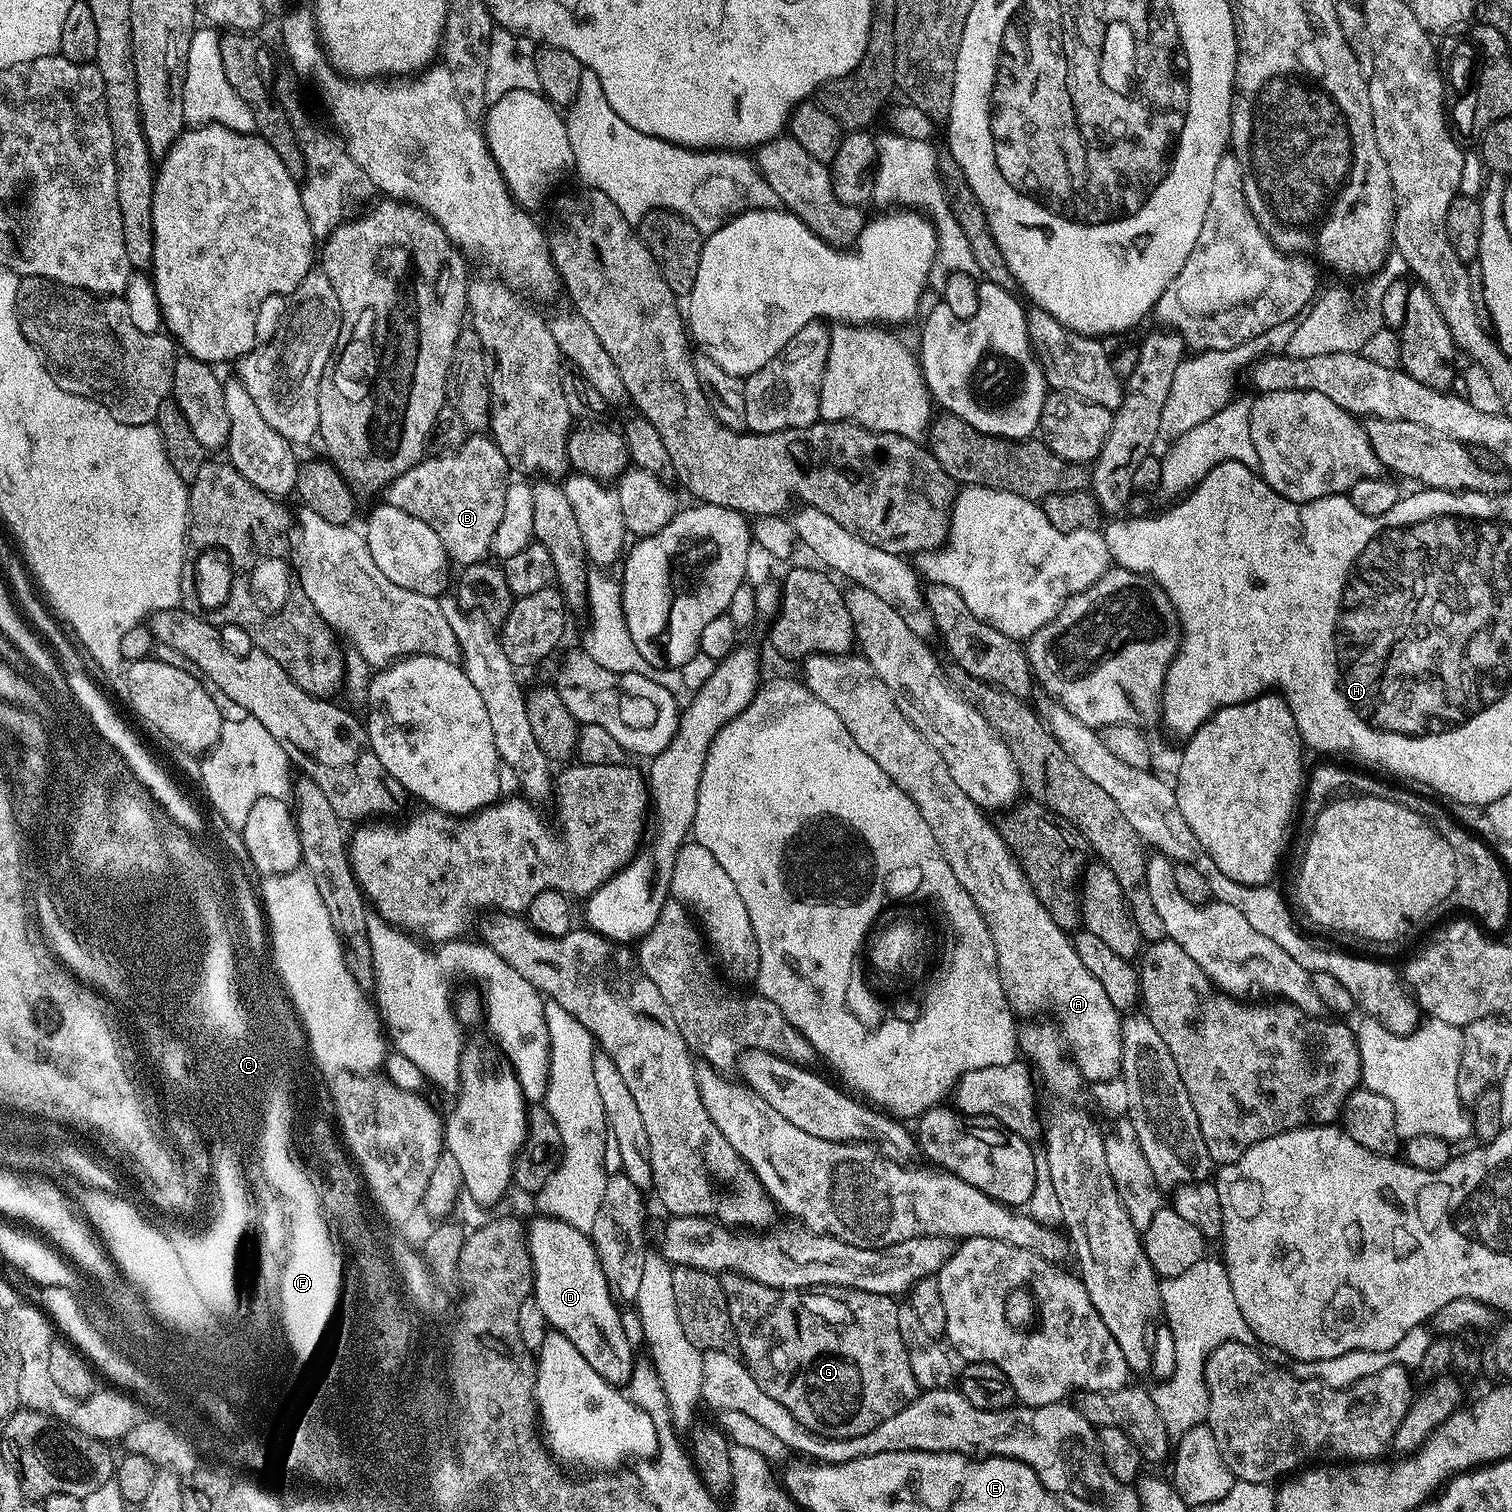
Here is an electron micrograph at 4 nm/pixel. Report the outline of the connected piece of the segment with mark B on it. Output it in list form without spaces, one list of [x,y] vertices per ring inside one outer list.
[[[484,434],[469,435],[463,446],[455,452],[435,455],[419,460],[410,470],[406,470],[406,474],[394,478],[386,488],[387,503],[406,510],[406,514],[426,522],[426,526],[430,526],[430,530],[438,534],[442,546],[448,552],[449,561],[456,563],[457,560],[457,565],[460,566],[483,561],[487,557],[484,555],[492,552],[498,522],[502,522],[506,506],[506,490],[510,483],[508,459],[502,454],[502,450],[498,450],[495,440]]]

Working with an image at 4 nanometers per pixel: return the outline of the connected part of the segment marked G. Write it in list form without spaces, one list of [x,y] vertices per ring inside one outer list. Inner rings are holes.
[[[728,1270],[722,1276],[735,1347],[740,1347],[739,1355],[754,1382],[778,1406],[786,1406],[803,1428],[829,1438],[861,1436],[886,1422],[886,1418],[894,1418],[916,1399],[918,1385],[898,1330],[898,1304],[893,1297],[851,1286],[800,1286],[779,1292],[759,1284],[756,1278],[740,1275],[744,1274]]]

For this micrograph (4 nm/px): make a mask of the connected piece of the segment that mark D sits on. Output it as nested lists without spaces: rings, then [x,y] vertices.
[[[537,1215],[537,1220],[527,1225],[528,1252],[532,1256],[532,1290],[534,1299],[542,1314],[548,1319],[549,1325],[555,1331],[561,1332],[570,1342],[574,1342],[578,1354],[594,1366],[594,1370],[603,1380],[613,1386],[624,1386],[632,1379],[634,1367],[634,1345],[623,1334],[623,1322],[621,1309],[617,1301],[613,1299],[608,1288],[606,1274],[600,1265],[598,1254],[589,1239],[589,1233],[574,1230],[561,1220],[555,1220],[553,1216]]]

